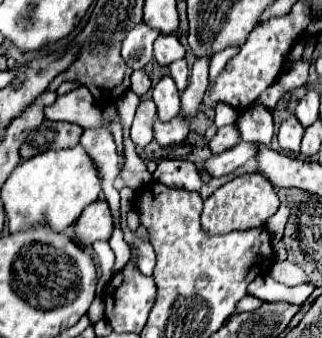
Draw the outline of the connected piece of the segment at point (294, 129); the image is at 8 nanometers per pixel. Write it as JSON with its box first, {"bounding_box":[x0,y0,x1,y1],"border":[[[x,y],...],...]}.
{"bounding_box":[278,115,304,153],"border":[[[294,115],[288,117],[286,121],[282,121],[282,125],[280,125],[280,129],[278,129],[280,147],[282,147],[284,151],[298,153],[298,151],[300,151],[302,135],[304,135],[304,127],[300,125],[300,121],[298,121]]]}

